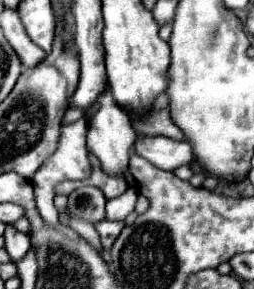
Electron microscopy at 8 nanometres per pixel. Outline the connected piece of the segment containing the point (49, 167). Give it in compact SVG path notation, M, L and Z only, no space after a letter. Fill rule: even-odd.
M78 119L74 123L62 123L60 129L60 139L56 151L40 165L40 169L32 177L34 185L34 201L40 217L44 219L46 225L56 225L58 223L58 211L52 203L54 199L54 185L66 179L78 179L78 175L90 175L90 161L88 161L88 149L86 149L86 121Z

